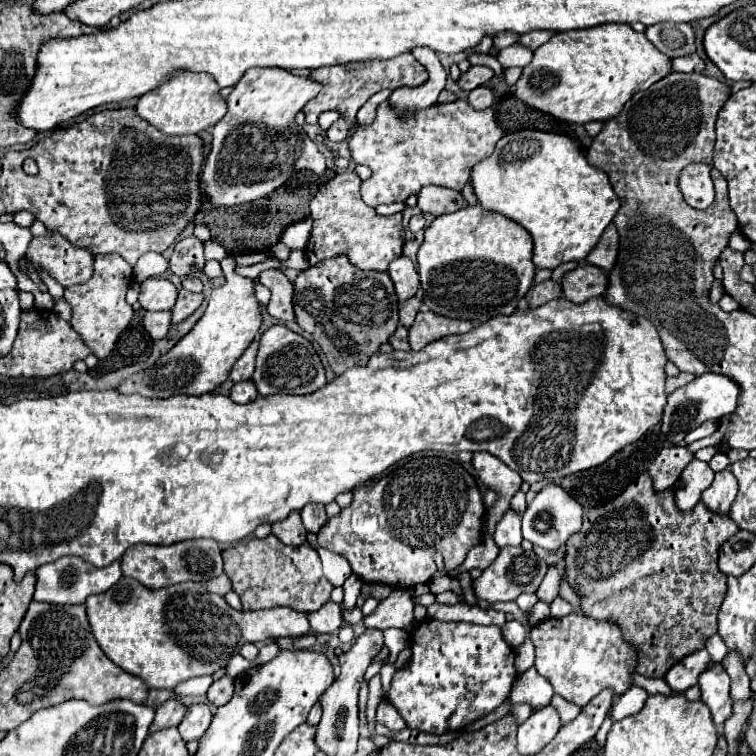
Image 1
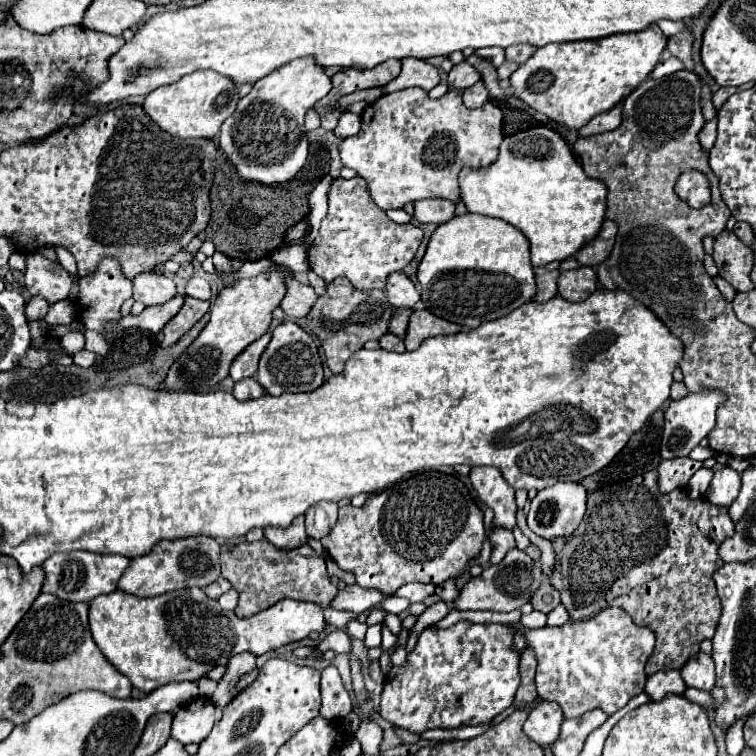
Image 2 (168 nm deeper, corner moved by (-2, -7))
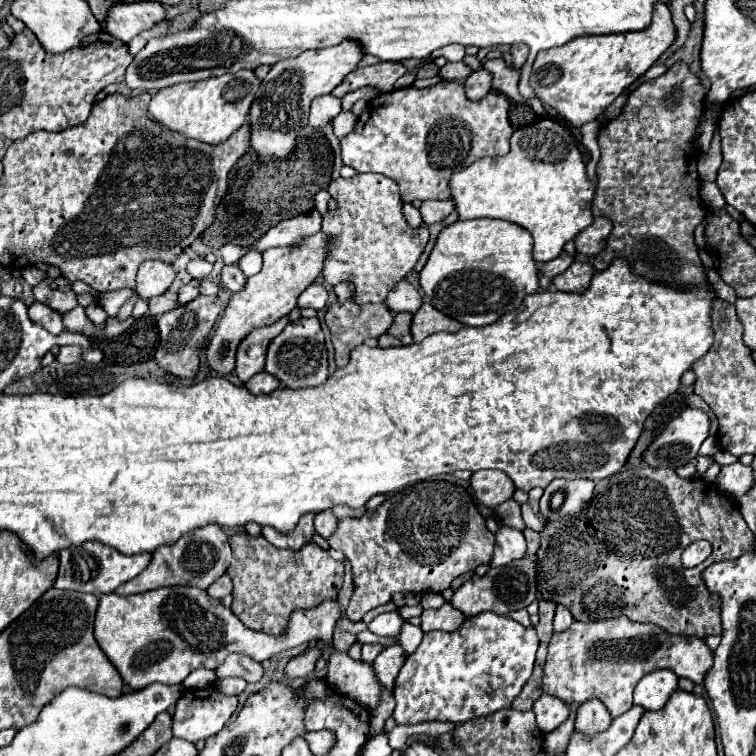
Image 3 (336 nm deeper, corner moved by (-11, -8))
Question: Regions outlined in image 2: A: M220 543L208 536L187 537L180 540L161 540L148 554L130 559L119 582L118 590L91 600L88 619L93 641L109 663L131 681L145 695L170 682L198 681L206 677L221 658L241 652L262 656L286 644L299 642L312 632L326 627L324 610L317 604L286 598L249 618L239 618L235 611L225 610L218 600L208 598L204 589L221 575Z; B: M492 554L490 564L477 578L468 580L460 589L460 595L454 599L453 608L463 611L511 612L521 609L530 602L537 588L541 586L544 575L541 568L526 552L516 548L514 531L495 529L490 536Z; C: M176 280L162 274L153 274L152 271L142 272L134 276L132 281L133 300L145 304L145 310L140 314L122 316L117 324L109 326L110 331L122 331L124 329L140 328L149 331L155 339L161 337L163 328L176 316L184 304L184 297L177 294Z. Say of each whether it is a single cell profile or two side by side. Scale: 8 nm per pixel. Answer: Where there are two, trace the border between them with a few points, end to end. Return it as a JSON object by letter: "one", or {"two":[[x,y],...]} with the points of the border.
{"A":{"two":[[118,589],[137,596],[156,596],[169,590],[192,586],[203,589]]},"B":{"two":[[515,548],[512,547],[497,563],[490,564]]},"C":{"two":[[176,293],[164,303],[146,307]]}}

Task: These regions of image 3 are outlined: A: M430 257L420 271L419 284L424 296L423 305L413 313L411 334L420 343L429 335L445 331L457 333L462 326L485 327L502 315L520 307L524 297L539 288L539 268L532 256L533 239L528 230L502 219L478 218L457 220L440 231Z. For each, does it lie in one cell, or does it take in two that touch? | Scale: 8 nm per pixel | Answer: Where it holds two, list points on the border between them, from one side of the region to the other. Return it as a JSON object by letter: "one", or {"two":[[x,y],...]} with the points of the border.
{"A":{"two":[[424,301],[428,301],[435,308],[451,316],[462,325]]}}

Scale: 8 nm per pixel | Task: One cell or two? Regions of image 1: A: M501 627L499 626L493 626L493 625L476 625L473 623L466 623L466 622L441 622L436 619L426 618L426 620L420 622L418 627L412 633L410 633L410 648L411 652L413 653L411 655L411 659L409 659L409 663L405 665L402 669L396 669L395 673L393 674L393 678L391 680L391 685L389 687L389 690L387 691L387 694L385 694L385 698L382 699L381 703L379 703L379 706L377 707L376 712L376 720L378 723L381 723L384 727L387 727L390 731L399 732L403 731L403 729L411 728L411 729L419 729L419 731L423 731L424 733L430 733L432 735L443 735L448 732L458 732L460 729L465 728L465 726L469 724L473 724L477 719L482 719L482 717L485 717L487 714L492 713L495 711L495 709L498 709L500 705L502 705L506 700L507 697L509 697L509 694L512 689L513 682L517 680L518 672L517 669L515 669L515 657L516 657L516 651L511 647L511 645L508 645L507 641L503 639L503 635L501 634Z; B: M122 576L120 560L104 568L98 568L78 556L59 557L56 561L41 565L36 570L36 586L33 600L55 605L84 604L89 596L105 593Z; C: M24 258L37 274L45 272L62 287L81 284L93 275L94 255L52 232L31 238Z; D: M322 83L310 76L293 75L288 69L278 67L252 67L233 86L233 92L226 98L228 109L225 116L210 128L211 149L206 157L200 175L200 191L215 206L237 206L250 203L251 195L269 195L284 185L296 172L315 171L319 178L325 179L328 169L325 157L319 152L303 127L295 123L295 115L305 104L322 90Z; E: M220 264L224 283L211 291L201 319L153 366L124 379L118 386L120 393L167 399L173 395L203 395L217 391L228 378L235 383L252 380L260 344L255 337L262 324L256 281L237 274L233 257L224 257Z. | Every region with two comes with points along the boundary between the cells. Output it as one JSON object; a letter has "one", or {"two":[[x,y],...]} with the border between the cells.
{"A":{"two":[[384,699],[396,710],[407,727]]},"B":"one","C":"one","D":"one","E":{"two":[[255,338],[236,359],[229,371],[229,377]]}}

